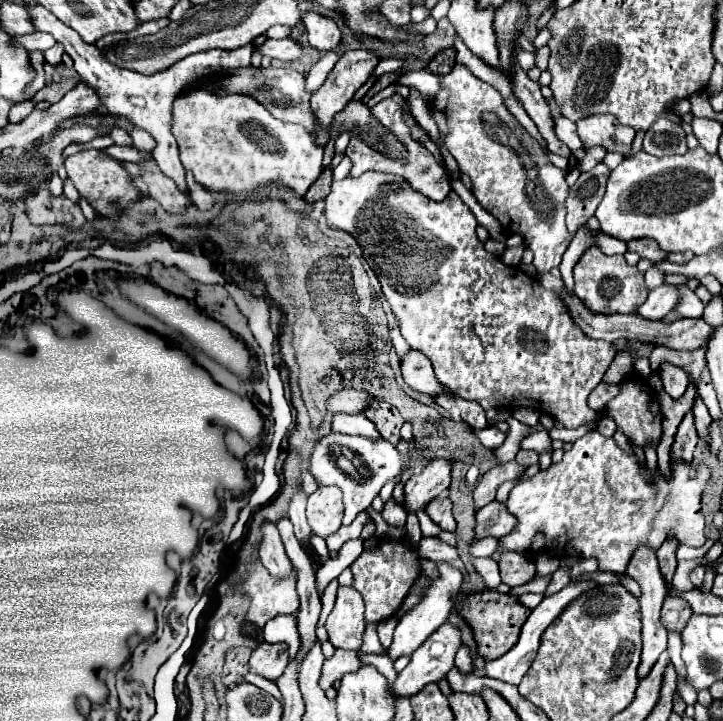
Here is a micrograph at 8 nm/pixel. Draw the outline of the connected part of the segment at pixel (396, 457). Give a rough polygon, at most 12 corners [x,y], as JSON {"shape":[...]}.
{"shape":[[330,433],[310,473],[344,493],[344,525],[420,455]]}

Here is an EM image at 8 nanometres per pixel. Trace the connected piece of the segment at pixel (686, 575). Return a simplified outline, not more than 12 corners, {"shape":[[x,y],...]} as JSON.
{"shape":[[706,555],[678,560],[672,588],[678,592],[692,590],[691,570],[704,567]]}

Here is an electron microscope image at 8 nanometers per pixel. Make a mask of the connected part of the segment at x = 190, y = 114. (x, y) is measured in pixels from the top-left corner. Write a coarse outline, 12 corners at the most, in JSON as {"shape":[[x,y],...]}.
{"shape":[[250,95],[176,97],[180,161],[206,189],[304,195],[322,149]]}

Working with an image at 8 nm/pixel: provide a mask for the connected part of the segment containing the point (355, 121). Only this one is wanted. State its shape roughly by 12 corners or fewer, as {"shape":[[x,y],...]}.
{"shape":[[352,99],[336,113],[330,137],[350,133],[392,159],[406,145]]}

